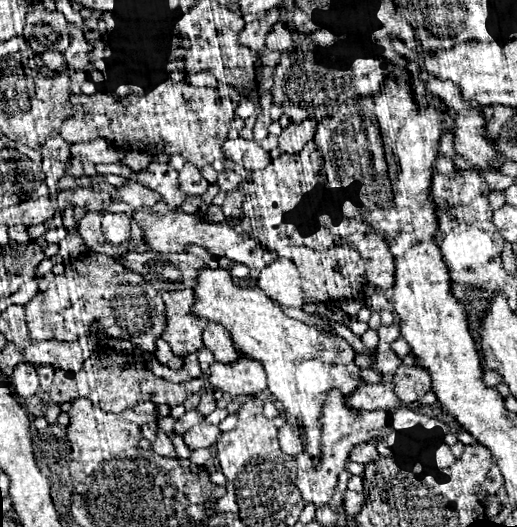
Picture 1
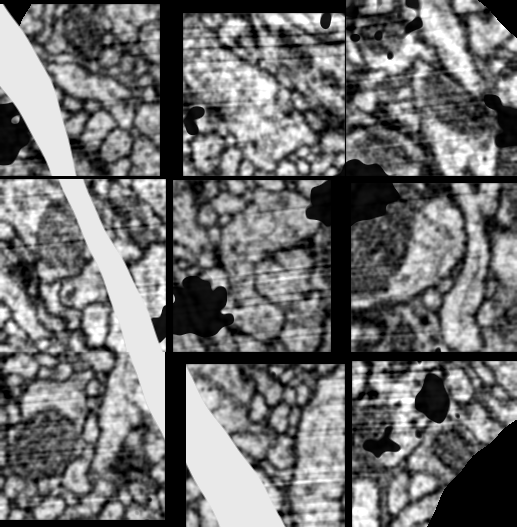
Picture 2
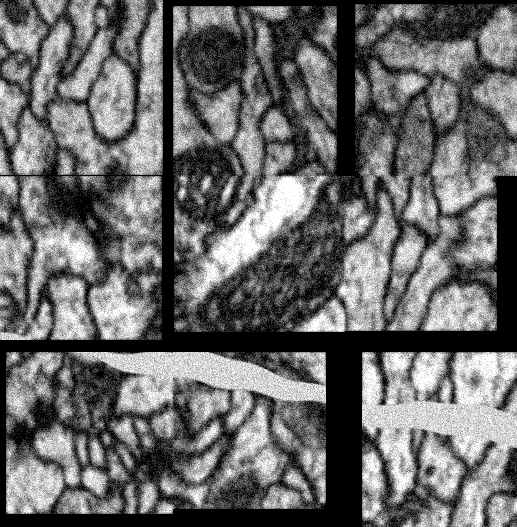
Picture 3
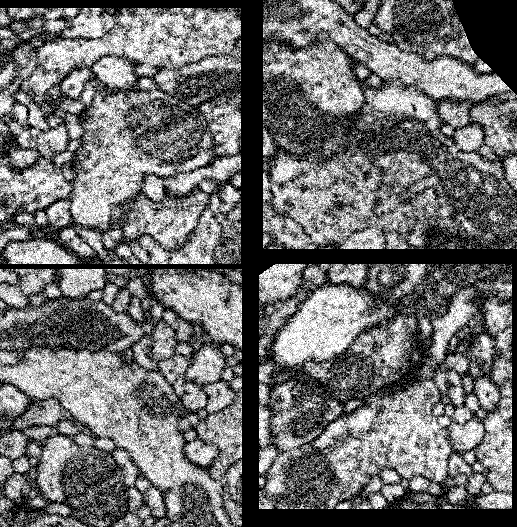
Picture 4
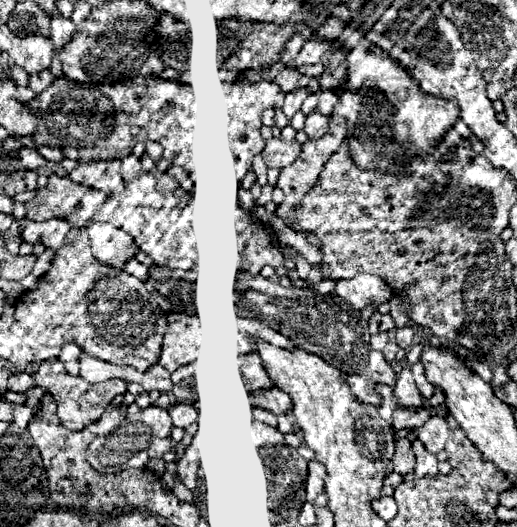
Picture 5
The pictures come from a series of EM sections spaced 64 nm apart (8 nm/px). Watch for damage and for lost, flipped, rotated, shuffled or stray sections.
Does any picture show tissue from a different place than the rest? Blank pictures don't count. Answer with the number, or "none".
3

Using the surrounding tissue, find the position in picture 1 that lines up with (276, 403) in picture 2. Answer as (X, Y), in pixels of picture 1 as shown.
(375, 346)

